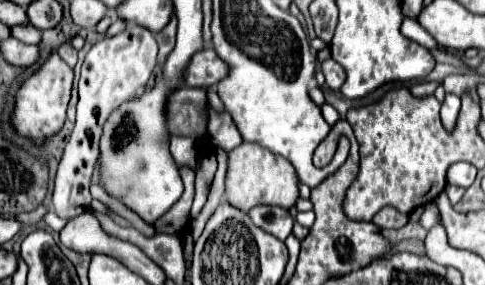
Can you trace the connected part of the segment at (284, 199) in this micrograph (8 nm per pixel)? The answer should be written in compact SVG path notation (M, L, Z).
M241 143L233 151L229 151L229 171L225 179L225 197L231 205L241 211L249 211L255 205L279 205L293 207L299 199L299 179L297 171L289 159L281 159L271 155L273 151L265 151L259 143Z

